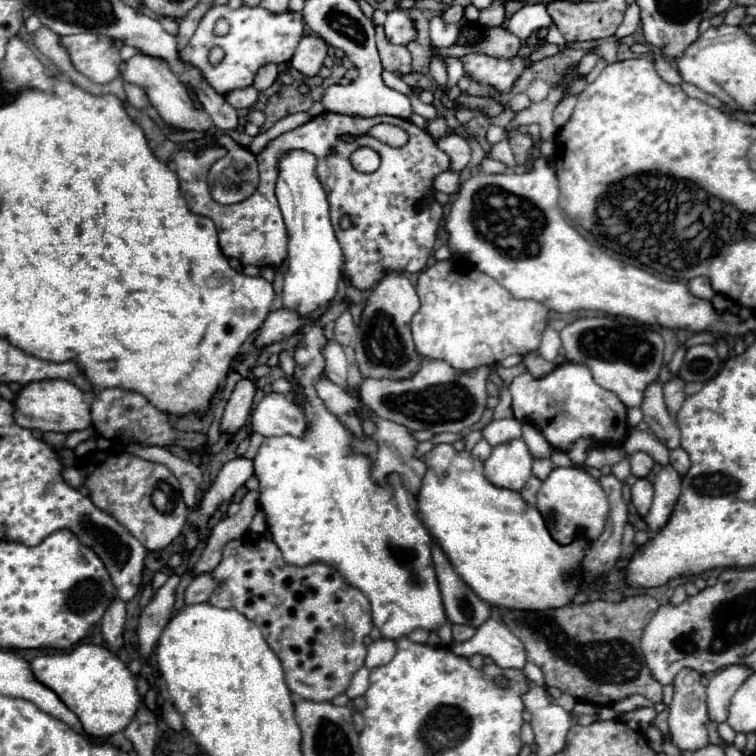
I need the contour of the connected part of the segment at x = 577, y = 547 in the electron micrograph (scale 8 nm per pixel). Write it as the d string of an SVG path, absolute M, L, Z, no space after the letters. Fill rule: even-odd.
M449 443L435 445L429 453L423 455L427 473L417 497L417 515L421 523L431 531L435 543L443 549L455 573L487 603L507 607L507 609L527 609L527 611L545 611L563 607L573 601L579 593L581 581L581 561L587 549L587 541L577 537L571 545L557 545L537 511L537 507L527 505L517 491L499 489L491 485L483 475L483 463L471 457L469 451L455 451ZM571 575L571 581L565 577Z

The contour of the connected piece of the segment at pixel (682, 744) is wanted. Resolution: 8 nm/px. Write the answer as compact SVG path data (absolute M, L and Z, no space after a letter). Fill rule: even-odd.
M681 669L673 681L675 695L669 705L669 731L671 731L671 743L679 747L681 751L697 751L709 745L707 735L707 705L705 705L705 687L701 685L701 673L695 669Z

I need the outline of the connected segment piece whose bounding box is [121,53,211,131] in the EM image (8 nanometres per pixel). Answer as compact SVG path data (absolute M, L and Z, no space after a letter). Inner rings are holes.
M137 53L125 63L125 71L121 73L121 77L147 91L151 105L157 109L157 113L161 115L161 119L167 125L177 127L177 129L185 129L185 131L207 131L207 129L211 129L211 117L203 109L195 107L193 101L189 101L187 87L183 83L179 83L179 79L173 75L173 71L169 69L169 65L163 59L155 59L155 57Z

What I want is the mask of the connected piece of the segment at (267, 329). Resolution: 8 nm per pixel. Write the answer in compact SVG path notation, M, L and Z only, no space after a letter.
M279 309L279 311L271 311L265 319L265 323L259 327L259 333L253 341L255 347L267 347L271 343L283 341L291 335L295 335L295 331L299 329L299 325L303 325L305 321L289 309Z

